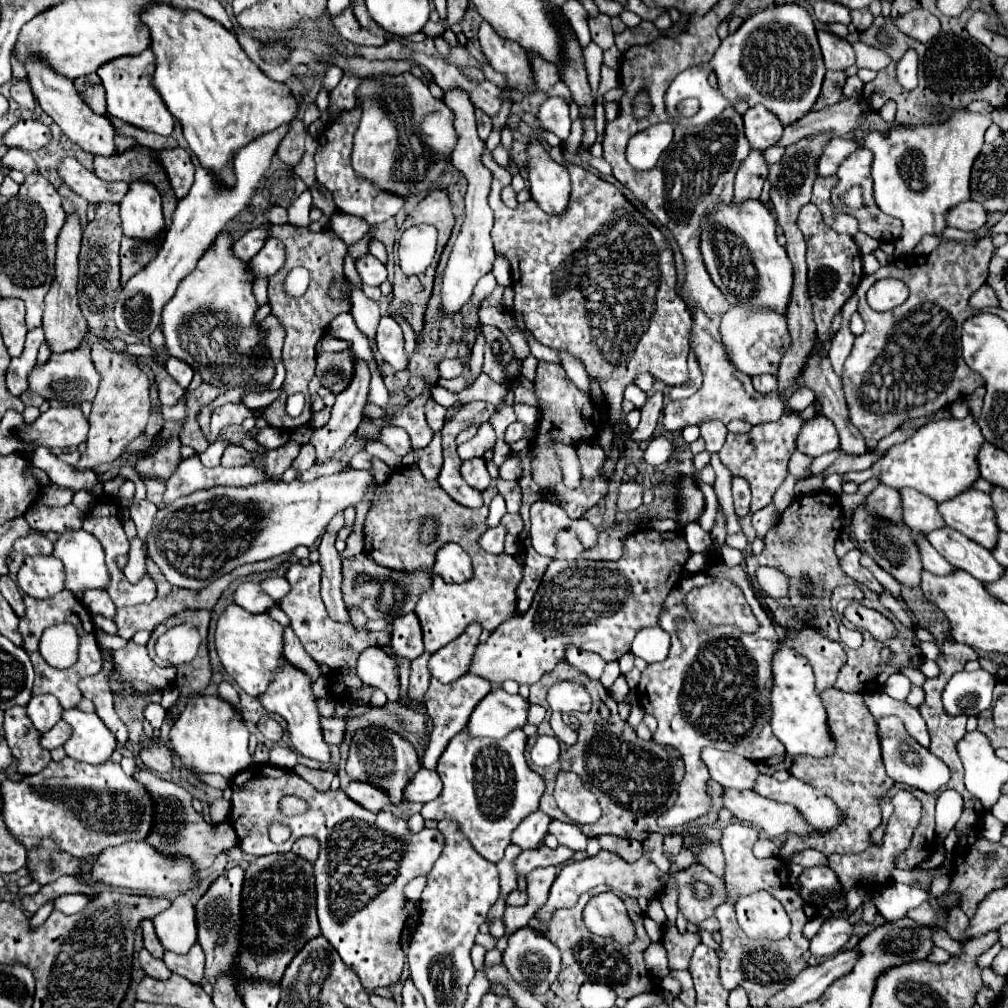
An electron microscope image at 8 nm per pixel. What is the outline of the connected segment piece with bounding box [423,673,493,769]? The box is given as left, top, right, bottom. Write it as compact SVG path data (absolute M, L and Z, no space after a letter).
M471 673L459 677L457 681L443 685L437 679L431 679L429 691L425 695L425 703L427 703L427 713L433 721L433 733L431 733L431 743L423 755L423 767L425 769L435 769L437 767L437 759L441 757L441 753L445 751L447 743L465 727L465 723L469 721L471 711L475 709L475 705L493 689L491 681L483 679L483 677L475 677Z

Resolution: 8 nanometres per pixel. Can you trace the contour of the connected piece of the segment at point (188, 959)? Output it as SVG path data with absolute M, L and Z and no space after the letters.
M193 945L187 955L177 955L177 953L165 951L163 961L173 973L183 975L193 983L203 983L205 981L205 975L203 975L205 955L203 955L203 949L199 945Z

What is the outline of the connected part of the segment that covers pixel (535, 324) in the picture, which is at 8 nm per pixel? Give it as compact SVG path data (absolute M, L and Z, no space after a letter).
M489 149L483 151L481 161L493 173L489 205L495 213L495 225L491 235L495 251L503 255L511 267L511 287L515 291L513 309L523 315L525 327L539 343L555 351L567 351L583 363L587 375L593 377L603 391L615 437L625 441L629 437L629 431L621 425L621 401L625 387L631 385L641 373L651 373L669 387L681 385L689 375L687 355L693 315L675 291L675 263L671 247L661 231L653 227L615 185L603 181L591 171L567 165L573 185L571 203L567 213L553 217L541 211L531 199L527 203L519 203L515 209L509 209L499 195L511 183L510 172L493 161Z

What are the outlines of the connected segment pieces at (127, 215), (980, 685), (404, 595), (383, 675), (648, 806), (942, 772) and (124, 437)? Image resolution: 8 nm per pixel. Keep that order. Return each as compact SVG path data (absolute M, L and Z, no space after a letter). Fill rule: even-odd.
M133 181L121 203L121 221L125 237L161 241L165 221L159 191L147 181Z
M983 669L979 671L959 671L951 677L947 687L943 689L941 701L943 709L947 709L947 715L979 715L991 705L991 693L995 687L995 677ZM963 695L969 695L969 707L963 709L959 705L959 699Z
M359 553L343 561L343 599L345 605L357 605L363 609L367 619L397 619L415 609L419 595L431 589L433 571L391 571L379 567L375 559Z
M371 647L371 649L363 651L359 657L359 663L357 663L357 675L365 685L381 689L389 701L393 701L393 703L399 701L399 671L395 669L395 661L391 659L391 655L387 655L383 649Z
M585 679L583 685L585 687L589 685L589 693L595 695L595 733L589 735L589 737L587 735L581 737L581 741L573 747L561 743L561 763L559 765L567 771L577 773L583 787L589 789L591 793L599 791L599 803L601 803L603 815L601 815L597 825L585 825L585 833L587 835L597 835L597 831L599 831L599 835L619 835L619 837L637 839L641 843L651 833L667 835L667 829L657 827L657 817L663 811L667 811L671 805L675 805L679 779L683 779L683 775L685 775L685 765L683 765L683 759L681 759L679 751L675 751L673 747L663 747L663 745L655 743L653 739L651 741L639 739L635 729L619 717L617 703L611 699L611 695L605 691L605 687L599 681L591 683L591 679ZM603 707L609 711L607 719L603 719L601 713L599 713Z
M895 715L889 717L879 717L875 719L877 727L879 727L879 743L881 743L881 755L883 755L883 765L887 775L897 781L897 783L905 783L909 787L921 789L925 793L935 793L939 791L947 781L949 781L949 767L937 759L929 749L921 747L905 729L903 721Z
M95 341L91 345L91 359L101 373L101 385L97 397L93 401L93 411L89 415L89 437L85 443L85 451L81 453L79 461L73 465L77 471L95 469L103 463L111 463L125 447L137 439L149 421L151 415L151 401L149 401L149 377L141 371L139 361L127 357L125 353L109 351L103 341Z

